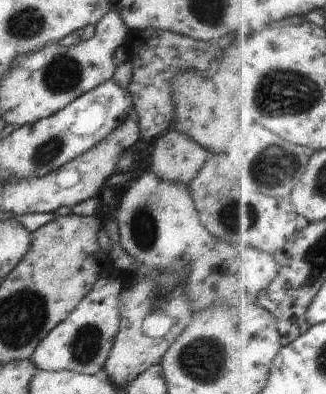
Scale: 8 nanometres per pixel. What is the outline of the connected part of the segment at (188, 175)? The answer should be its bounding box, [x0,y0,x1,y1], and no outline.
[149,128,211,186]

